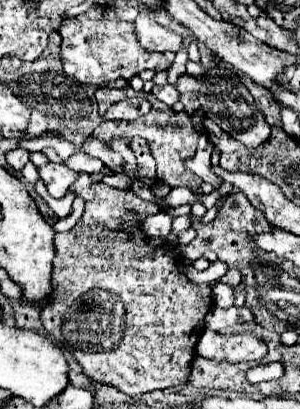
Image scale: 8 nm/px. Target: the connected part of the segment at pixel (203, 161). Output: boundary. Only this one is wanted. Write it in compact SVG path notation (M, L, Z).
M200 136L198 140L198 150L196 150L196 156L194 158L188 158L186 160L186 168L188 170L194 170L204 182L212 184L214 190L220 190L220 186L224 184L222 178L218 178L214 172L212 172L212 164L210 164L210 154L212 154L212 144L206 136Z

